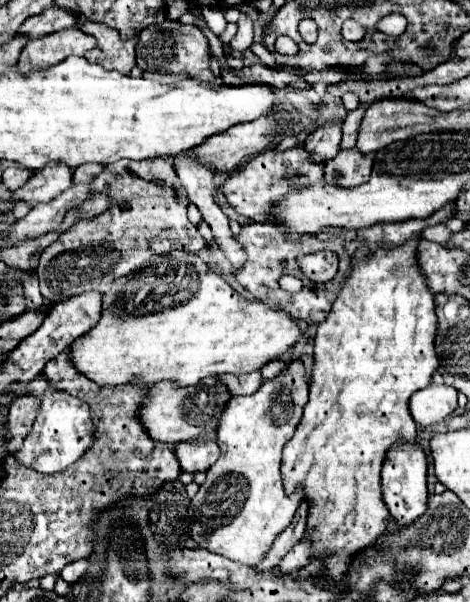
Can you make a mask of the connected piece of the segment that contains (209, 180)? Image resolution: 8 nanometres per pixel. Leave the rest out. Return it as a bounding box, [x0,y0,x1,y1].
[172,151,246,267]

